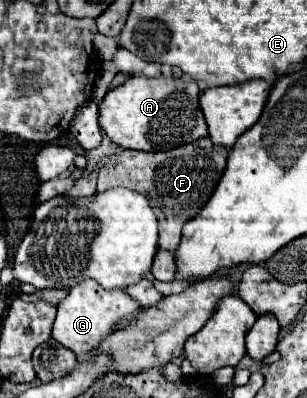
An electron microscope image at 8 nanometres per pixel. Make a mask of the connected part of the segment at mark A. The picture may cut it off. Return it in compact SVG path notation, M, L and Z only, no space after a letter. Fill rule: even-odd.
M128 78L124 84L108 90L98 104L100 128L114 144L128 150L160 152L190 144L202 136L208 136L208 126L198 104L198 92L198 84L190 78Z

